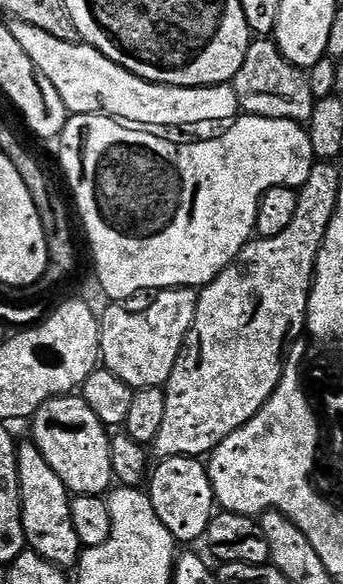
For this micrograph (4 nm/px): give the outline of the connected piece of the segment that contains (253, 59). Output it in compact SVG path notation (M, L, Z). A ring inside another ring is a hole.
M272 39L253 40L246 51L246 59L242 59L242 67L238 67L238 75L230 84L238 95L241 110L250 117L306 123L317 103L316 96L310 91L307 72L286 60Z

